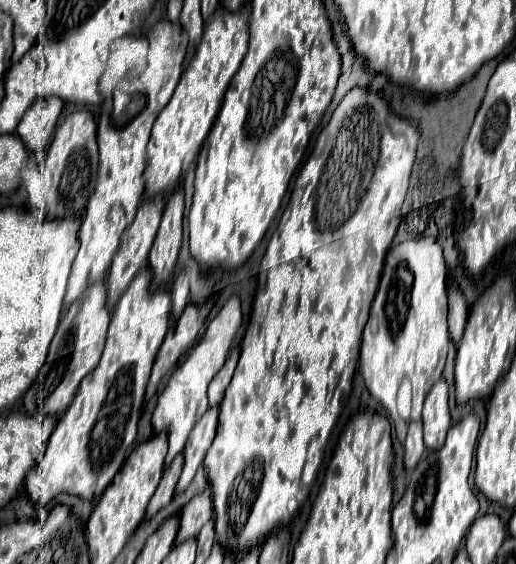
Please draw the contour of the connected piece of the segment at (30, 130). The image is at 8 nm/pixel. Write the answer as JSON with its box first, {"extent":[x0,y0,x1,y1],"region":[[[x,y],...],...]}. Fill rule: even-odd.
{"extent":[16,99,64,151],"region":[[[46,99],[36,101],[30,109],[26,109],[16,133],[32,151],[44,151],[50,145],[50,137],[56,129],[56,117],[60,117],[62,105],[64,103],[60,99]]]}

